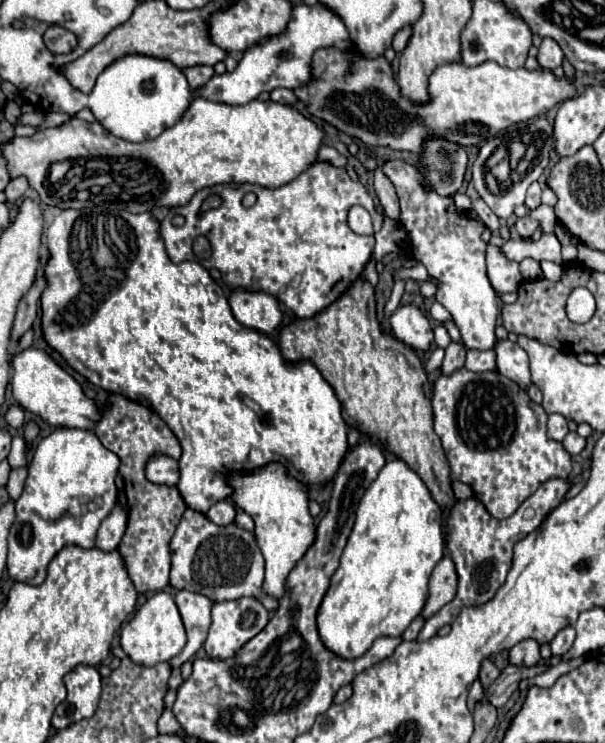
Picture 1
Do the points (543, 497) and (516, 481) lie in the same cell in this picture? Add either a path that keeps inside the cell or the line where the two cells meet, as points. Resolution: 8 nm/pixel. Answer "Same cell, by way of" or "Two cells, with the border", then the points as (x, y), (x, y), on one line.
Two cells, with the border (502, 519), (511, 517), (519, 509), (521, 503), (531, 497), (545, 481), (555, 477), (561, 479), (568, 478)

